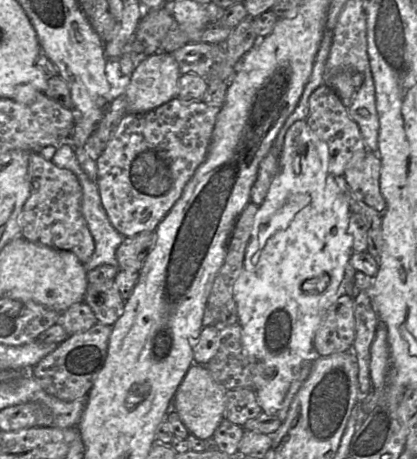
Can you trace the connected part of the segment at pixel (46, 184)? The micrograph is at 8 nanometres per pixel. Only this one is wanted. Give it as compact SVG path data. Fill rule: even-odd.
M38 152L30 153L28 171L31 192L19 217L20 237L55 249L70 251L81 263L87 263L93 255L95 244L82 215L82 190L76 176L45 160Z

